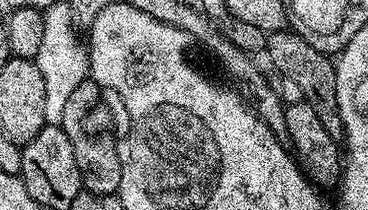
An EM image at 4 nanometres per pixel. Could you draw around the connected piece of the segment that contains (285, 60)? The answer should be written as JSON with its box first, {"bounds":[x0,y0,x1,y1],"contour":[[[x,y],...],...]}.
{"bounds":[266,30,344,141],"contour":[[[294,30],[283,32],[270,32],[266,36],[266,53],[268,60],[277,68],[280,76],[291,78],[302,89],[302,98],[305,104],[309,104],[322,121],[322,127],[330,133],[330,138],[343,141],[344,127],[338,110],[338,98],[336,97],[336,66],[325,53],[314,50],[310,42],[306,42]]]}

